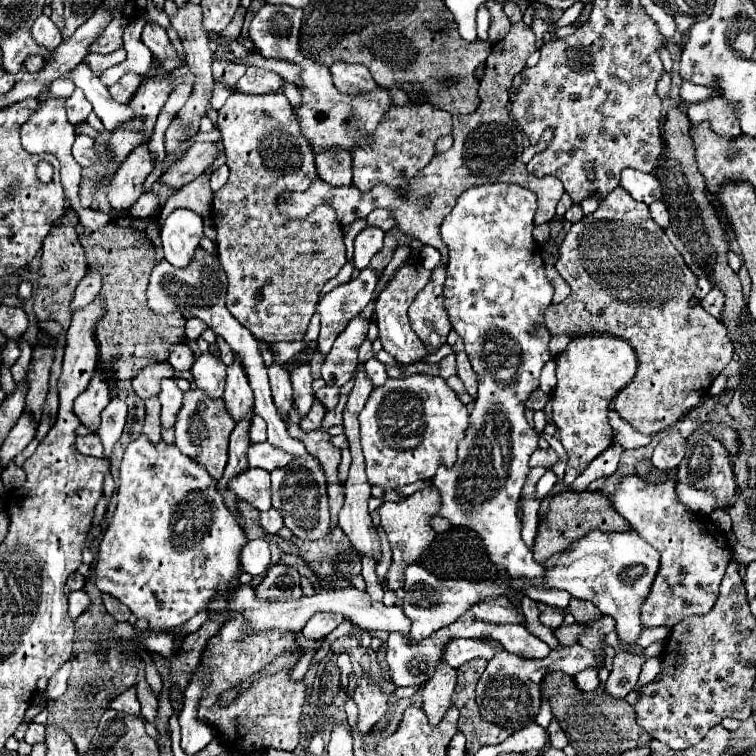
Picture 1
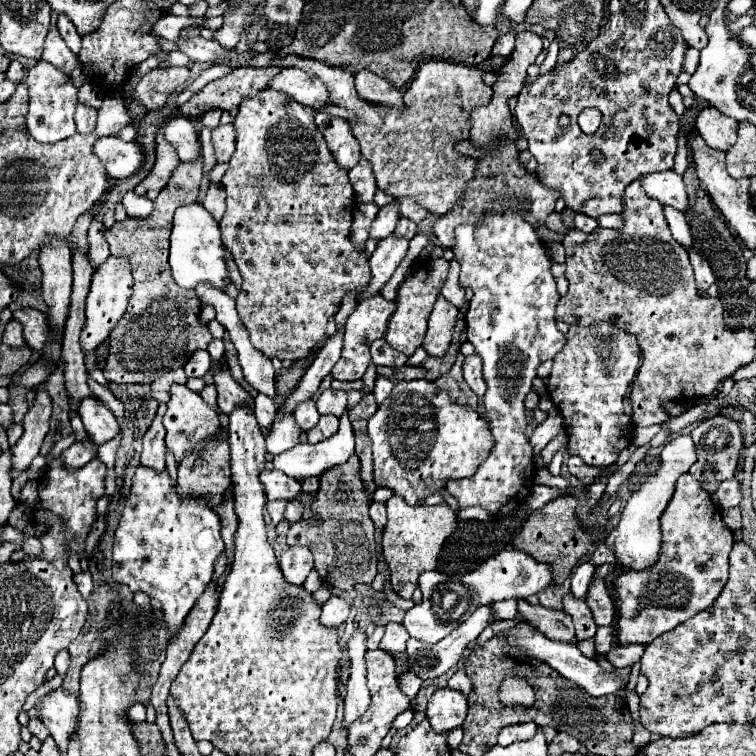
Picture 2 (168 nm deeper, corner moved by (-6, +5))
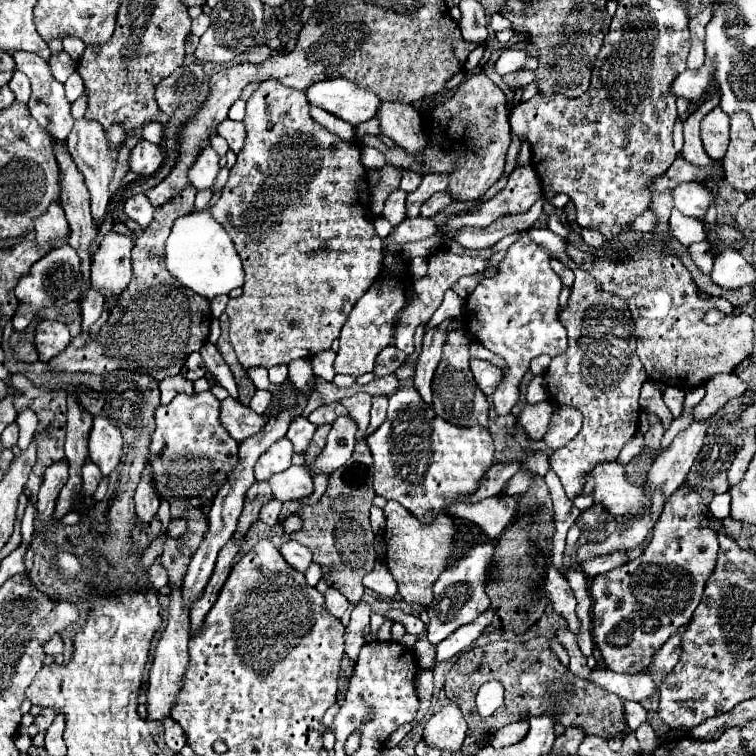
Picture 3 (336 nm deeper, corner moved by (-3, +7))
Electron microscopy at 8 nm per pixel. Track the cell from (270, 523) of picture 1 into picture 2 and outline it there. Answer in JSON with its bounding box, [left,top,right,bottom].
[266,500,288,524]

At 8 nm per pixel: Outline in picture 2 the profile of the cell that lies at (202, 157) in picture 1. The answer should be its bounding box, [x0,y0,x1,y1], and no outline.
[212,124,236,162]

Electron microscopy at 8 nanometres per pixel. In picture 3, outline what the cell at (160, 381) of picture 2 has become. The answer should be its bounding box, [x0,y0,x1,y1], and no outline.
[159,374,193,404]

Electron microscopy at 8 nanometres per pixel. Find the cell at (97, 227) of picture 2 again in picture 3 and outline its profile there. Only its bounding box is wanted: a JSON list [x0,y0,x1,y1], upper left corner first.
[67,118,119,220]

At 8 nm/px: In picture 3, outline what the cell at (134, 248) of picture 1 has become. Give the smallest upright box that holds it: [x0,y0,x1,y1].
[49,186,211,380]

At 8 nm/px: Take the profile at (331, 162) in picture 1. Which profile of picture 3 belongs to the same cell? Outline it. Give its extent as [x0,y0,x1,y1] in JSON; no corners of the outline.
[309,106,353,140]

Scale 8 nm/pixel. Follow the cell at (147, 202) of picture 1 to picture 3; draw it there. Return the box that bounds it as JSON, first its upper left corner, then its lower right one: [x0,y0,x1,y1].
[123,194,153,228]

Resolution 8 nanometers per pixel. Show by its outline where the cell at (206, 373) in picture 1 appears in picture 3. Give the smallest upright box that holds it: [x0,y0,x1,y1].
[221,398,267,442]

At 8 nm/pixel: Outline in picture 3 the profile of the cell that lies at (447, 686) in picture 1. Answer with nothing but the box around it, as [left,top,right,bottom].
[423,702,467,754]

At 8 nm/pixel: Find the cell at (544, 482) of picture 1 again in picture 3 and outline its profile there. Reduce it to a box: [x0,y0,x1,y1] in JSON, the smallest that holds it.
[545,406,581,450]

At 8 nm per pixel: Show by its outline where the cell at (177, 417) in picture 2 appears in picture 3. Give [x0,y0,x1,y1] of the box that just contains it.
[149,392,237,518]

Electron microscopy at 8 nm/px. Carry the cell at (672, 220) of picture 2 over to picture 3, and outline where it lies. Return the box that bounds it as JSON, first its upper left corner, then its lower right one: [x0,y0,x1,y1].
[669,210,703,246]

